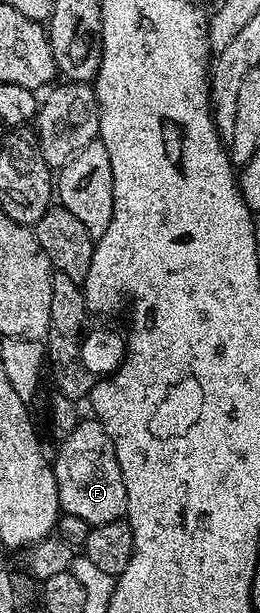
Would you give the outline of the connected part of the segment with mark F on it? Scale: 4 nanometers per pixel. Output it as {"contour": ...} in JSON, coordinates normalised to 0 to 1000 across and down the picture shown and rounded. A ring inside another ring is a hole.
{"contour":[[[369,685],[300,687],[265,708],[231,716],[219,749],[200,749],[212,790],[227,796],[227,822],[238,834],[335,848],[346,861],[381,855],[462,852],[485,843],[488,796],[473,790],[473,770],[427,724],[427,711]]]}

